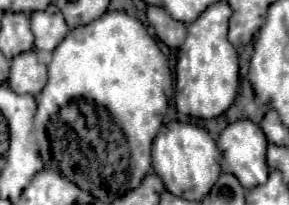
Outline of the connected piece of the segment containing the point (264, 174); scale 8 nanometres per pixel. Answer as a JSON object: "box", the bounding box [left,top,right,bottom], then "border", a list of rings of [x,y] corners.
{"box":[216,119,268,189],"border":[[[250,119],[234,121],[220,133],[216,143],[240,185],[250,189],[268,179],[266,137],[260,125]]]}

